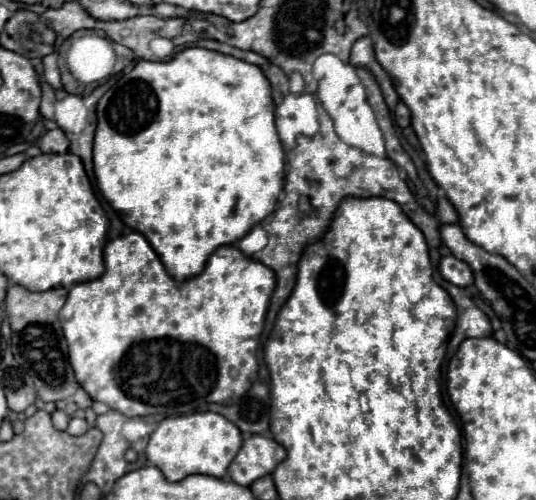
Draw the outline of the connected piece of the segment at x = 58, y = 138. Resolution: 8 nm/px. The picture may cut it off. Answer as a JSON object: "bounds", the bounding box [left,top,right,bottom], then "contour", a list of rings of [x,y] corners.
{"bounds":[39,128,69,154],"contour":[[[55,128],[55,130],[49,130],[49,132],[45,132],[45,134],[41,136],[39,148],[41,148],[41,152],[45,152],[45,154],[49,154],[49,152],[59,152],[59,154],[63,154],[63,152],[69,150],[69,140],[67,140],[67,136],[65,136],[65,132],[63,132],[61,128]]]}

